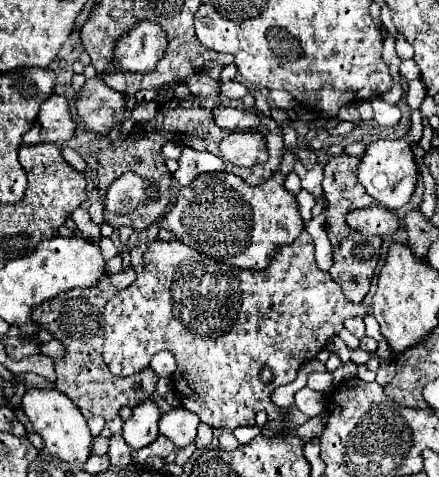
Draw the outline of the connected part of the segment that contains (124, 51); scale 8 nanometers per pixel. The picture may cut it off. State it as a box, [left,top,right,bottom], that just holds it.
[112,20,168,72]

